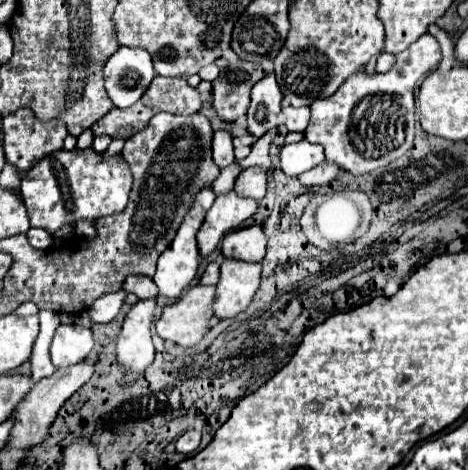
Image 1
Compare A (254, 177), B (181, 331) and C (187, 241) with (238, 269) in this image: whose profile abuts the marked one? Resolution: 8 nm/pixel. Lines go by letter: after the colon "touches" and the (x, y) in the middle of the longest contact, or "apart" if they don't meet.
A: apart
B: touches (213, 299)
C: apart

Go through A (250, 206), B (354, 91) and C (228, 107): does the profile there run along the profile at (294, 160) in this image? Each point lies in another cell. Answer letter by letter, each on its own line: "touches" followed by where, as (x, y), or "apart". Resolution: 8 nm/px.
A: apart
B: touches (317, 143)
C: apart

